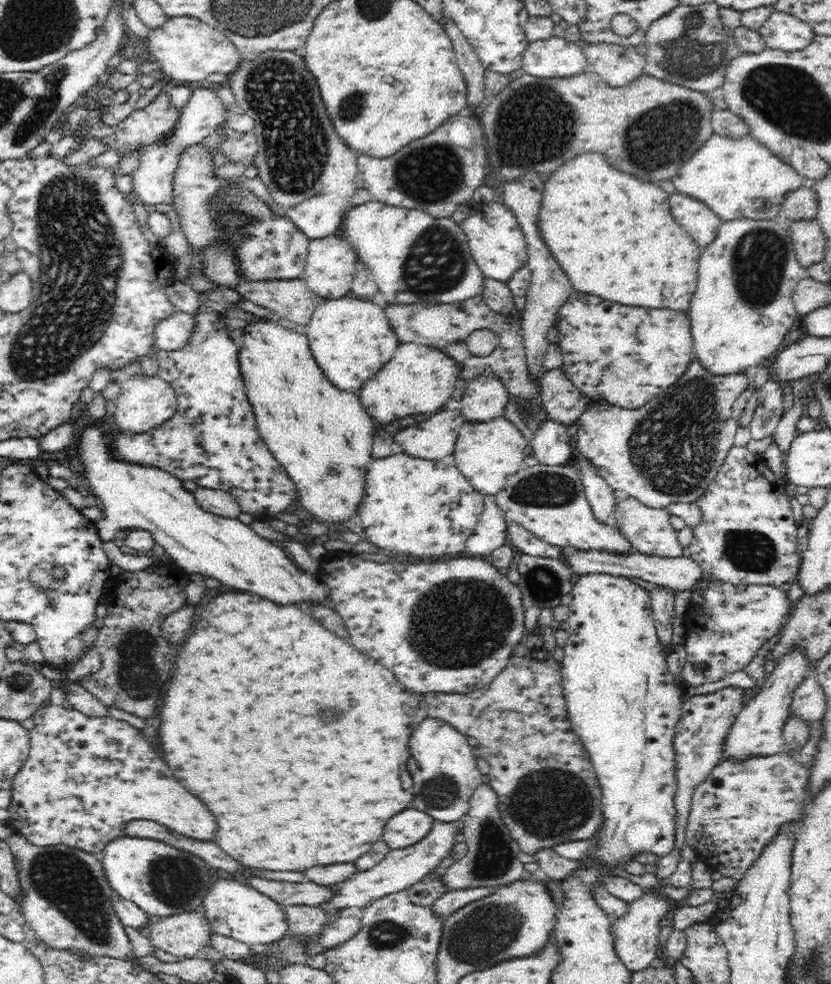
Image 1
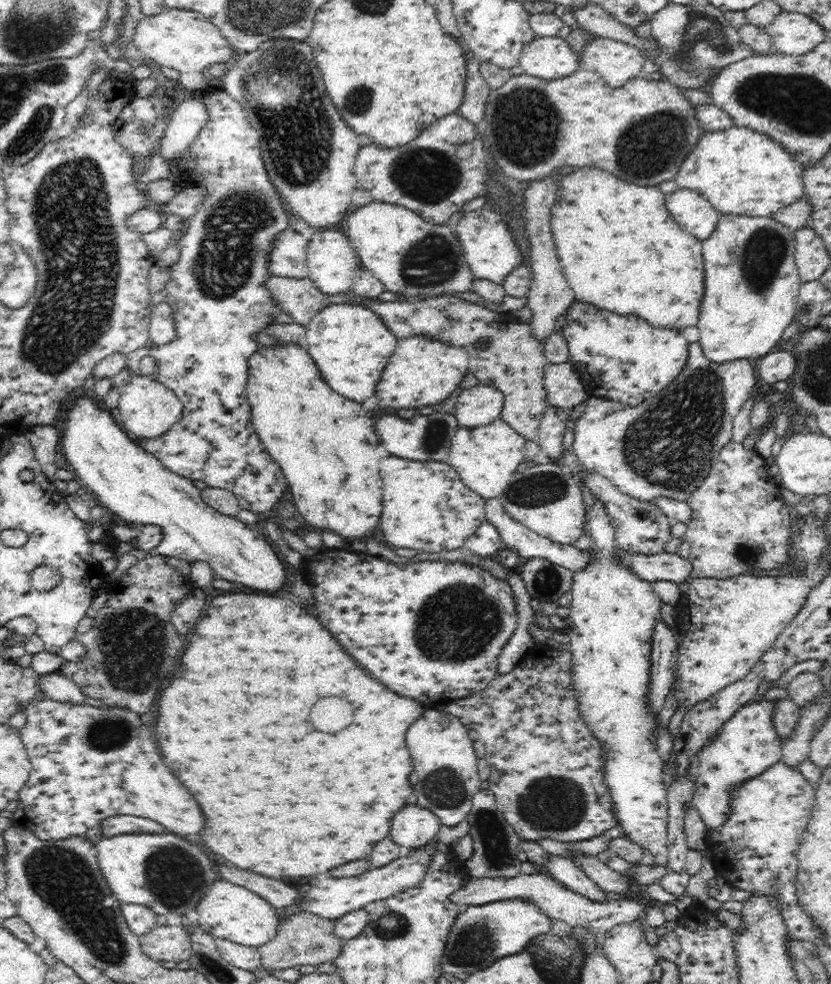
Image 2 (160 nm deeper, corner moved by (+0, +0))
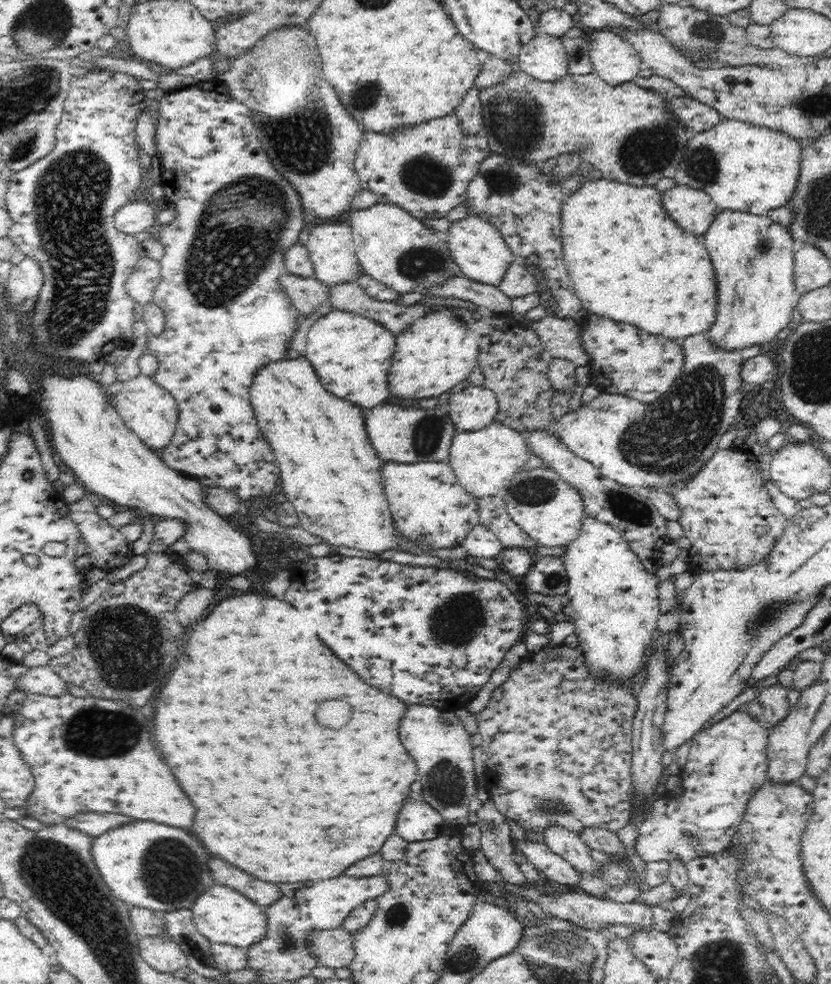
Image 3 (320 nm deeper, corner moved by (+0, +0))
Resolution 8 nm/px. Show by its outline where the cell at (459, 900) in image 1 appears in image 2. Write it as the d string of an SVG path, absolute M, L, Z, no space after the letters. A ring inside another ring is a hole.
M540 870L530 875L521 873L518 877L476 878L474 876L467 880L465 886L466 888L450 896L452 902L462 905L483 905L506 899L522 899L538 905L544 914L565 924L567 928L582 927L597 936L603 935L616 925L642 920L646 910L646 905L644 906L642 902L639 903L626 897L611 897L602 902L590 900L559 885Z

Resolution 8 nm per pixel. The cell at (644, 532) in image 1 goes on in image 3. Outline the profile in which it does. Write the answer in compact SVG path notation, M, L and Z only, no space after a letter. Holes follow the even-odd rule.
M532 428L532 430L522 432L522 435L531 453L542 459L543 466L554 470L554 473L558 474L564 482L580 492L580 496L587 504L584 508L585 516L599 518L603 523L618 529L640 560L657 558L662 546L671 542L672 539L666 526L667 519L660 514L647 496L642 496L642 493L638 492L638 489L622 486L604 477L596 466L574 454L554 433L547 429Z

